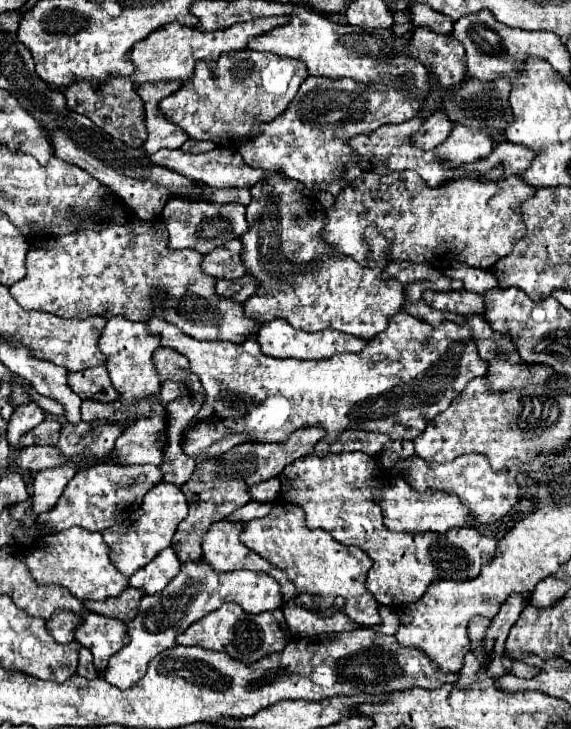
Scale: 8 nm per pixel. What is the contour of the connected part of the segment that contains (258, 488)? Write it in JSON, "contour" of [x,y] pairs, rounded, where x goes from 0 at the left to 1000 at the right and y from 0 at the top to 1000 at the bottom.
{"contour":[[[476,656],[476,658],[466,658],[466,661],[455,661],[455,664],[445,664],[434,678],[441,686],[452,686],[452,689],[469,689],[469,686],[483,686],[490,680],[490,669],[494,669],[494,661],[487,656]]]}

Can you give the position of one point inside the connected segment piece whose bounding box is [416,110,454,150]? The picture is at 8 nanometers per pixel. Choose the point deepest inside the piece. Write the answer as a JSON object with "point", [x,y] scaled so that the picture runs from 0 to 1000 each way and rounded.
{"point":[764,178]}

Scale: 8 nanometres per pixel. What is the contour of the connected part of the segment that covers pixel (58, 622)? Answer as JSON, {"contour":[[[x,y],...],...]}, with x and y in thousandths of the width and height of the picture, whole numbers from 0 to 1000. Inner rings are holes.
{"contour":[[[102,837],[84,853],[81,861],[84,867],[95,872],[98,881],[105,883],[123,883],[130,878],[130,867],[137,861],[137,856],[144,853],[144,845],[137,840],[116,840],[116,837]]]}

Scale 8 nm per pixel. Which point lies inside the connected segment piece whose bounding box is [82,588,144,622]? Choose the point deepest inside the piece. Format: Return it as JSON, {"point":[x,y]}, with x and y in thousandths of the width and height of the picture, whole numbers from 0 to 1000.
{"point":[215,833]}

